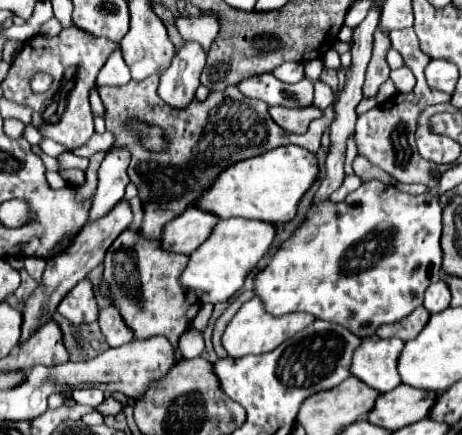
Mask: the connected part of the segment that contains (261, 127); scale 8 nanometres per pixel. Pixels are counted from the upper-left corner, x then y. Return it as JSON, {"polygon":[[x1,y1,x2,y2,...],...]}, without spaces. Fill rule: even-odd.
{"polygon":[[152,74,140,82,130,80,124,86,98,88,104,104,106,130,114,134,114,146,120,144,130,150,132,160,128,166,128,176,130,182,136,184,138,198,142,200,144,206,144,220,140,226,140,234,152,240,160,238,166,222,170,222,174,216,192,206,198,192,210,186,216,180,218,172,222,172,222,168,286,144,296,144,310,152,316,152,320,148,320,138,324,130,334,120,334,107,329,106,323,111,322,118,310,123,310,128,304,134,282,132,282,128,278,128,278,124,270,120,268,106,262,100,250,100,242,96,234,86,222,92,212,90,204,102,198,102,194,98,188,108,178,110,170,108,168,104,164,104,164,100,158,98,156,94,158,78,160,74],[128,116,136,116,144,122,158,124,160,128,164,128,170,140,168,152,162,154,146,152,138,144,138,140,126,132,124,122]]}

